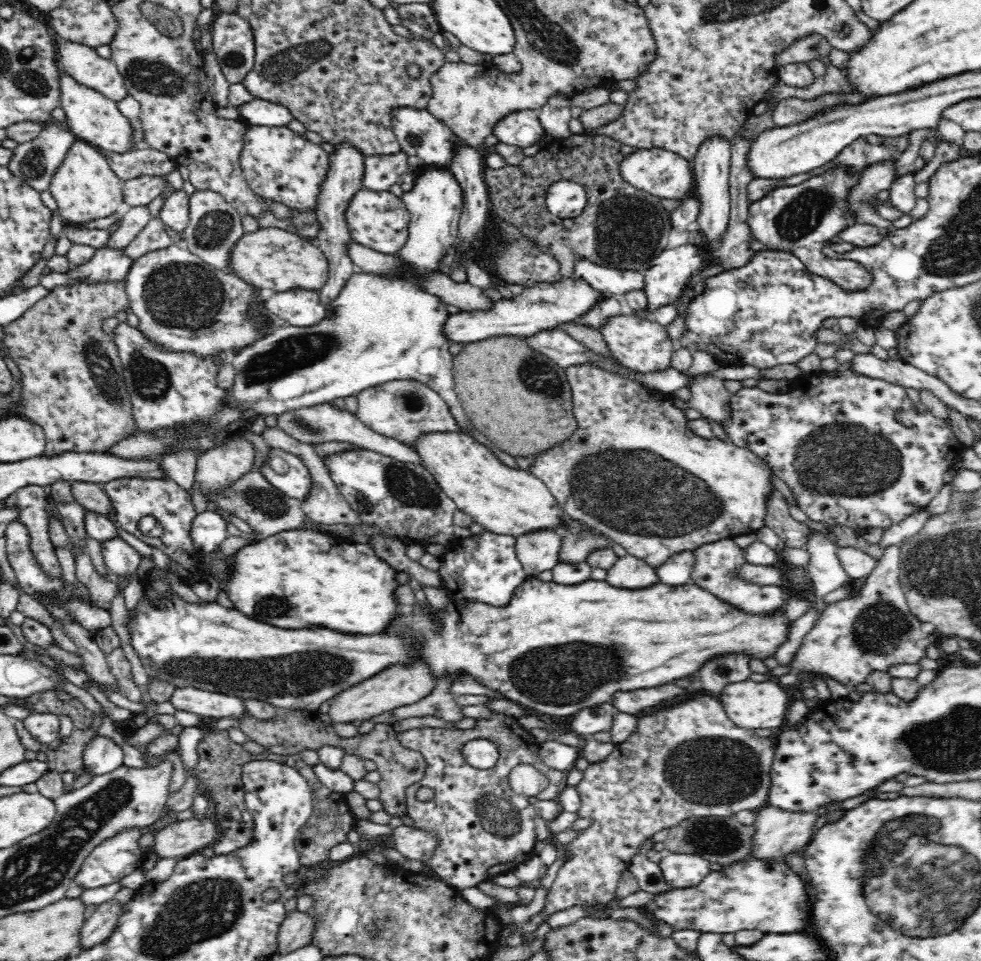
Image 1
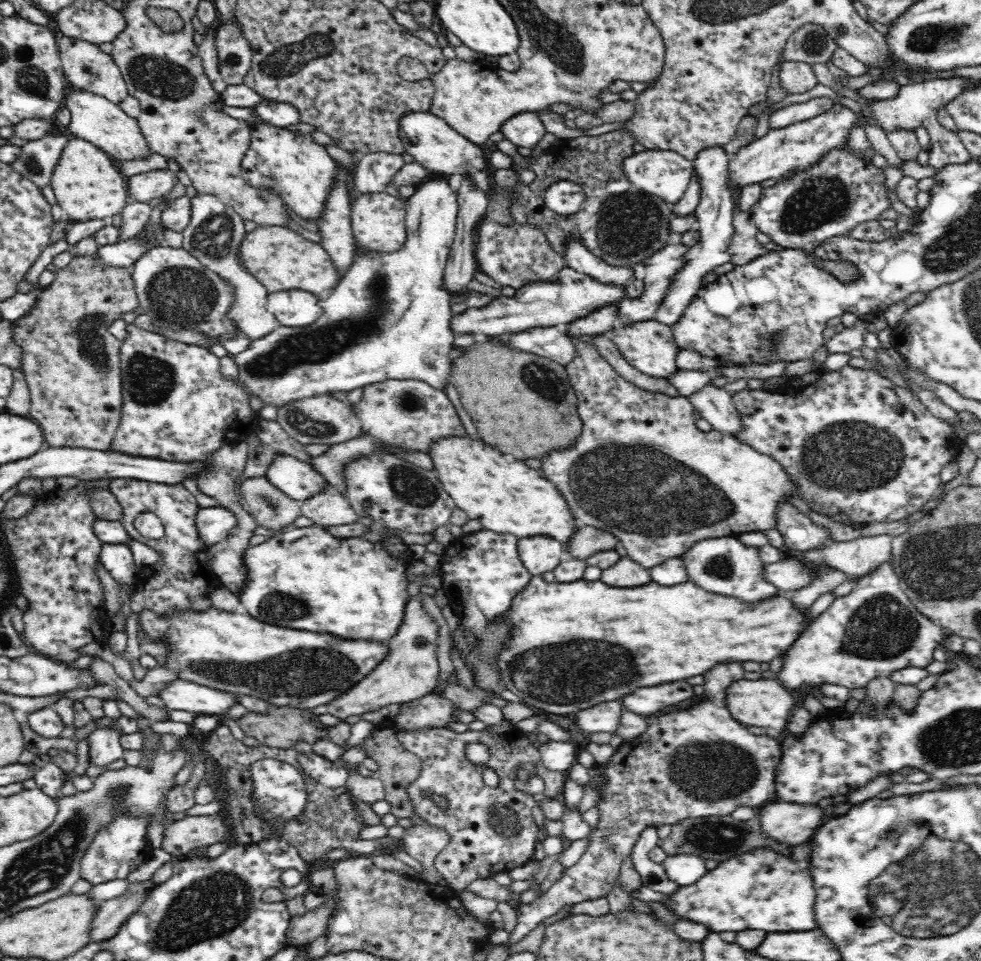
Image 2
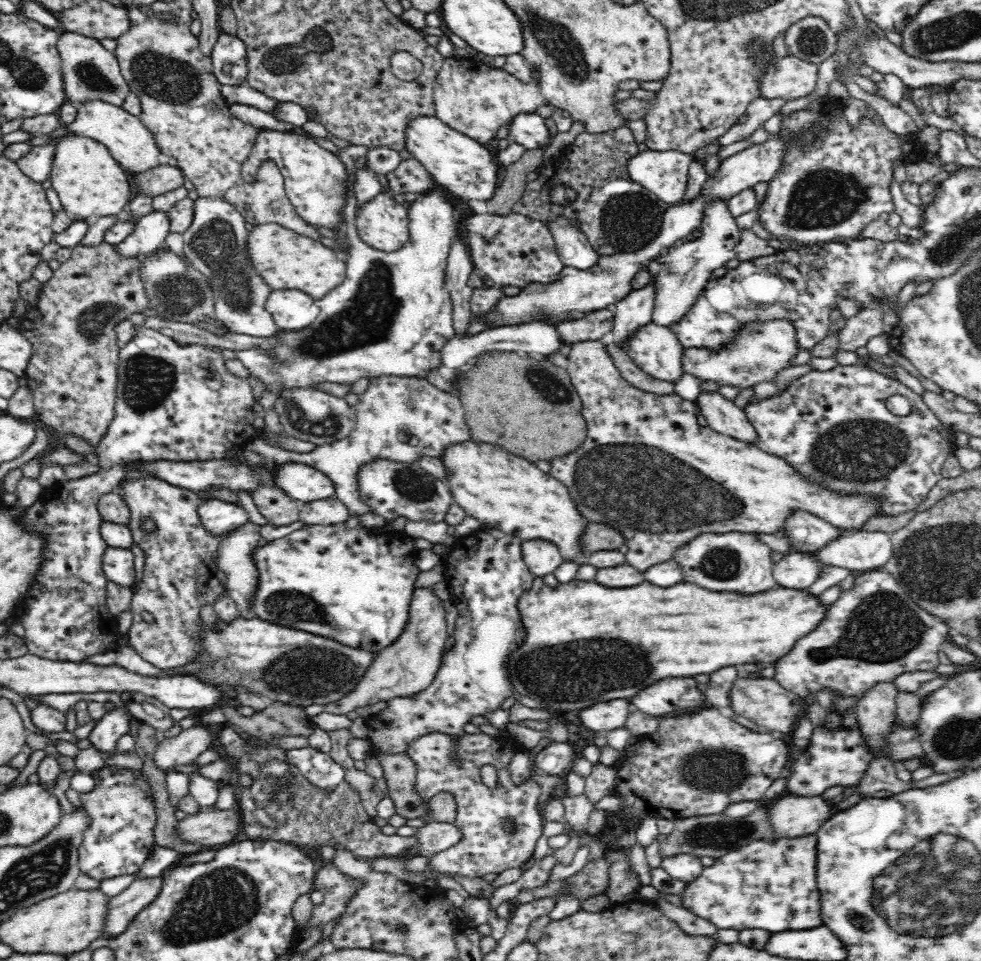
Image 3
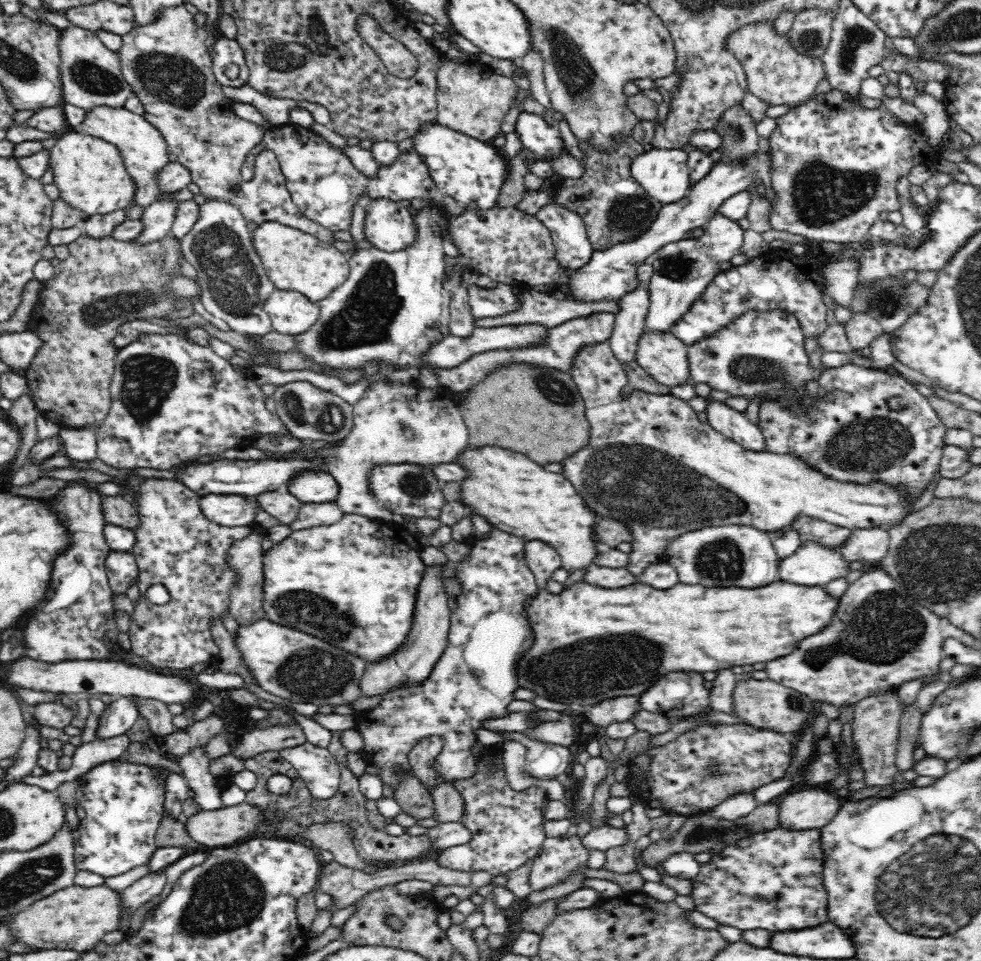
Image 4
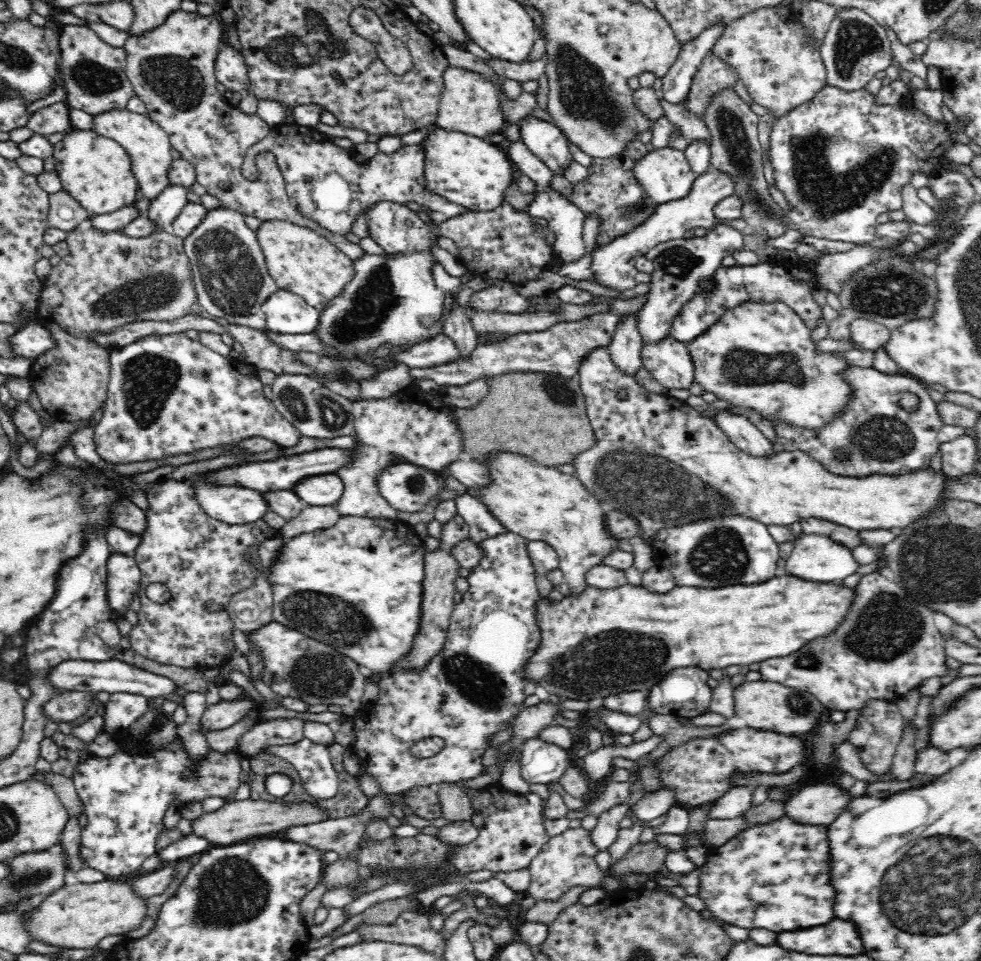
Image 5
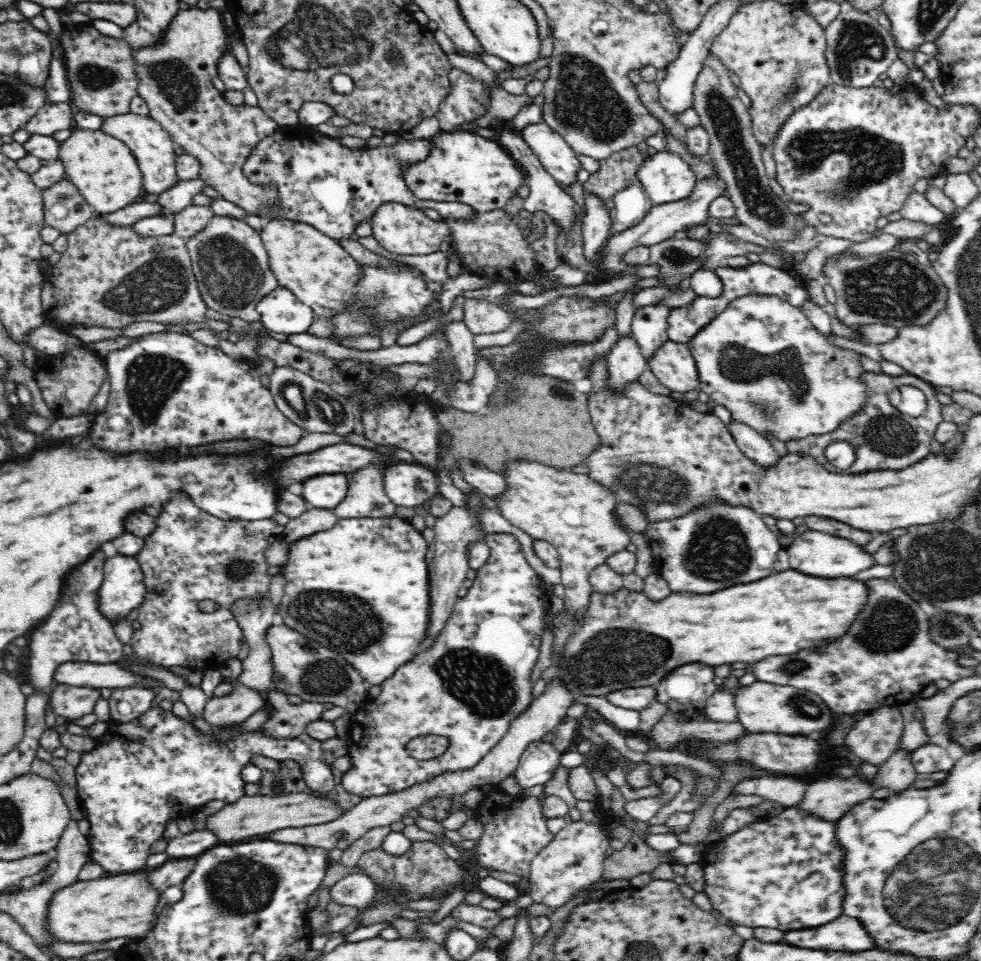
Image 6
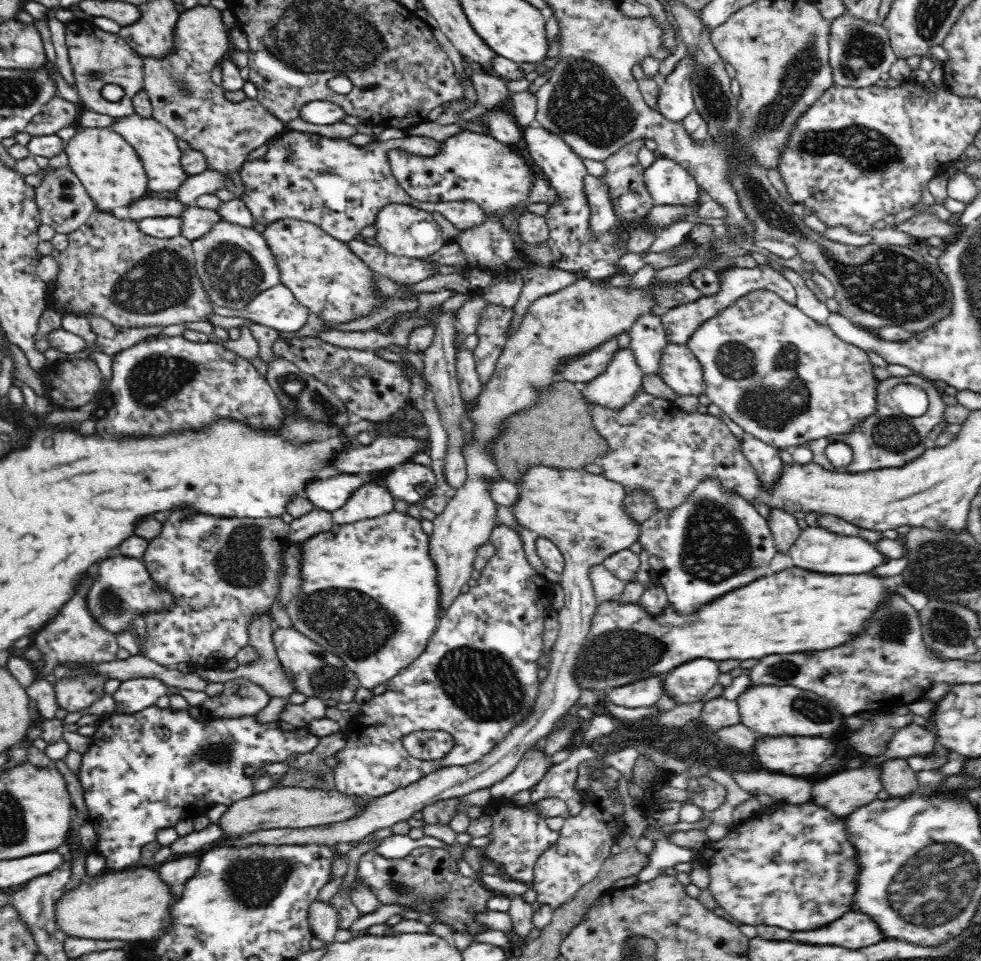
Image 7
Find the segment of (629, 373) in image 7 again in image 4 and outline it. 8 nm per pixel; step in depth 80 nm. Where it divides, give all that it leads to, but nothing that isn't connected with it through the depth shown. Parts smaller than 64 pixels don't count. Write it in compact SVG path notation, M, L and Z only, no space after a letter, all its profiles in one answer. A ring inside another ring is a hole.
M639 287L619 302L613 332L608 340L614 357L622 363L635 361L638 340L647 330L646 318L650 309L650 289Z

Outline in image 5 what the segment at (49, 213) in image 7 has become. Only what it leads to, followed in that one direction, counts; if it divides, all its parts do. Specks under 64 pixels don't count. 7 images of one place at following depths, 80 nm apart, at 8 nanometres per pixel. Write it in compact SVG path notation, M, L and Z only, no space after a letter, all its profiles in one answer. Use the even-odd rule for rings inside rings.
M64 189L55 194L49 194L49 201L48 222L52 228L70 233L82 220L90 218L89 212Z

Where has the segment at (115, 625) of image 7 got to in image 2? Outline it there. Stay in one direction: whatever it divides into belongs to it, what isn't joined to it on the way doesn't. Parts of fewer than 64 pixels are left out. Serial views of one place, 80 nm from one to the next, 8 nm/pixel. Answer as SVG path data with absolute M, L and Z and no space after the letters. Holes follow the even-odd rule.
M116 542L116 544L102 543L99 559L106 571L123 586L136 581L136 577L142 573L136 567L131 548L121 542Z

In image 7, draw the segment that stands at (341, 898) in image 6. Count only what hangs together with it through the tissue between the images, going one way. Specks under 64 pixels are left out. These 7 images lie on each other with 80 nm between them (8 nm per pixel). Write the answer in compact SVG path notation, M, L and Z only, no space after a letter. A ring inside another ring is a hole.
M384 828L377 831L376 835L375 843L360 845L349 851L347 854L348 859L346 860L348 870L338 886L338 893L342 893L342 895L346 895L346 897L350 898L361 915L376 912L382 906L377 896L371 891L371 888L369 888L367 884L363 884L363 882L357 878L358 858L366 854L366 852L370 852L374 850L374 848L377 848L384 838L392 835L392 831L390 828Z

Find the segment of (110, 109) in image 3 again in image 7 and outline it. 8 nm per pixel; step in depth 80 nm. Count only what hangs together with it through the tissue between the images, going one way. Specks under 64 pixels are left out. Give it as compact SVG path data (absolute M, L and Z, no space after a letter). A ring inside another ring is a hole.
M136 113L114 118L113 123L108 127L122 136L138 153L144 171L146 171L146 177L148 177L149 192L173 192L182 186L182 182L187 177L180 165L180 156L183 152L178 148L179 140L171 130L166 129L154 118L144 118Z

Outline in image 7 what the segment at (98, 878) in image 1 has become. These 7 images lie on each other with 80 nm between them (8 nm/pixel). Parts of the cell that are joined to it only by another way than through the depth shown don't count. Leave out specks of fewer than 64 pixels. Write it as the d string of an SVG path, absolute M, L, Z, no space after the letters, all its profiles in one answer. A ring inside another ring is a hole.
M149 706L128 716L117 710L99 721L99 729L91 736L92 746L82 754L77 777L82 784L88 808L86 819L94 828L97 842L94 852L105 859L105 871L125 871L145 866L145 848L157 842L156 834L175 827L178 820L188 819L198 806L225 805L253 795L253 779L244 774L246 766L263 768L266 762L285 762L288 757L311 753L319 738L307 728L282 731L276 723L258 723L256 717L210 719L200 712L180 711Z

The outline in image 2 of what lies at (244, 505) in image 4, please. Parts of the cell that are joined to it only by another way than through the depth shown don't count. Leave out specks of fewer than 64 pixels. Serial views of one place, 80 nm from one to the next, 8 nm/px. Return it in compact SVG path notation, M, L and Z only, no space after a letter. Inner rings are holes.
M223 507L200 508L195 520L198 537L206 547L218 544L237 529L238 519L232 511L228 512Z

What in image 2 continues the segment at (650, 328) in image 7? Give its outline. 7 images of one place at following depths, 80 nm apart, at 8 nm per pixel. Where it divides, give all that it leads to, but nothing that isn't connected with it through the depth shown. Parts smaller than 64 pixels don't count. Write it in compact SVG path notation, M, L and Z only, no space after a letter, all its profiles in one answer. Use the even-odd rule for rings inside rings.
M722 146L703 148L694 159L693 170L694 174L698 175L698 183L700 183L700 200L694 214L699 224L701 239L685 254L687 263L675 274L671 282L672 286L666 294L668 298L664 298L664 304L656 312L655 320L668 327L680 321L694 296L697 296L697 292L701 290L700 280L716 266L729 261L728 253L724 251L728 248L728 242L734 234L732 224L734 200L732 200L731 190L728 188L729 160L730 155Z

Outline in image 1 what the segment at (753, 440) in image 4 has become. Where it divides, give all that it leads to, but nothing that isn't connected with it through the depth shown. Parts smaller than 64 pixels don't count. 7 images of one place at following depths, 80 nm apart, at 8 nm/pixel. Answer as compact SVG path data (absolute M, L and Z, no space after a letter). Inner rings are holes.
M698 373L690 382L691 397L689 404L700 411L701 416L712 418L722 425L730 421L730 397L732 392L724 387L723 380L712 373Z

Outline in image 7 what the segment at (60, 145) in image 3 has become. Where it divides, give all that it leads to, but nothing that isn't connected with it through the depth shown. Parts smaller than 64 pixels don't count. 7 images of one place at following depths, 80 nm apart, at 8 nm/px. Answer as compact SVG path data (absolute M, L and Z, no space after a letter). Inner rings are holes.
M110 127L78 128L66 141L63 151L68 159L68 169L80 179L98 211L110 213L114 208L130 206L149 194L148 177L138 153Z

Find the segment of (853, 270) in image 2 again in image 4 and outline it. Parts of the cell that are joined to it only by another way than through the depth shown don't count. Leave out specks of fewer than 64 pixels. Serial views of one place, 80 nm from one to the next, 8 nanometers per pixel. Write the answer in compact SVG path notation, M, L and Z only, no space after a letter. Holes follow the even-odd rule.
M833 89L828 94L818 94L775 120L776 130L769 136L773 197L768 198L768 223L772 230L784 230L816 242L871 240L868 230L879 220L879 214L900 208L896 180L904 174L908 175L916 164L934 166L941 157L941 153L936 152L941 148L933 147L926 141L920 124L898 126L894 123L894 114L887 108L863 110L854 105L856 99Z

